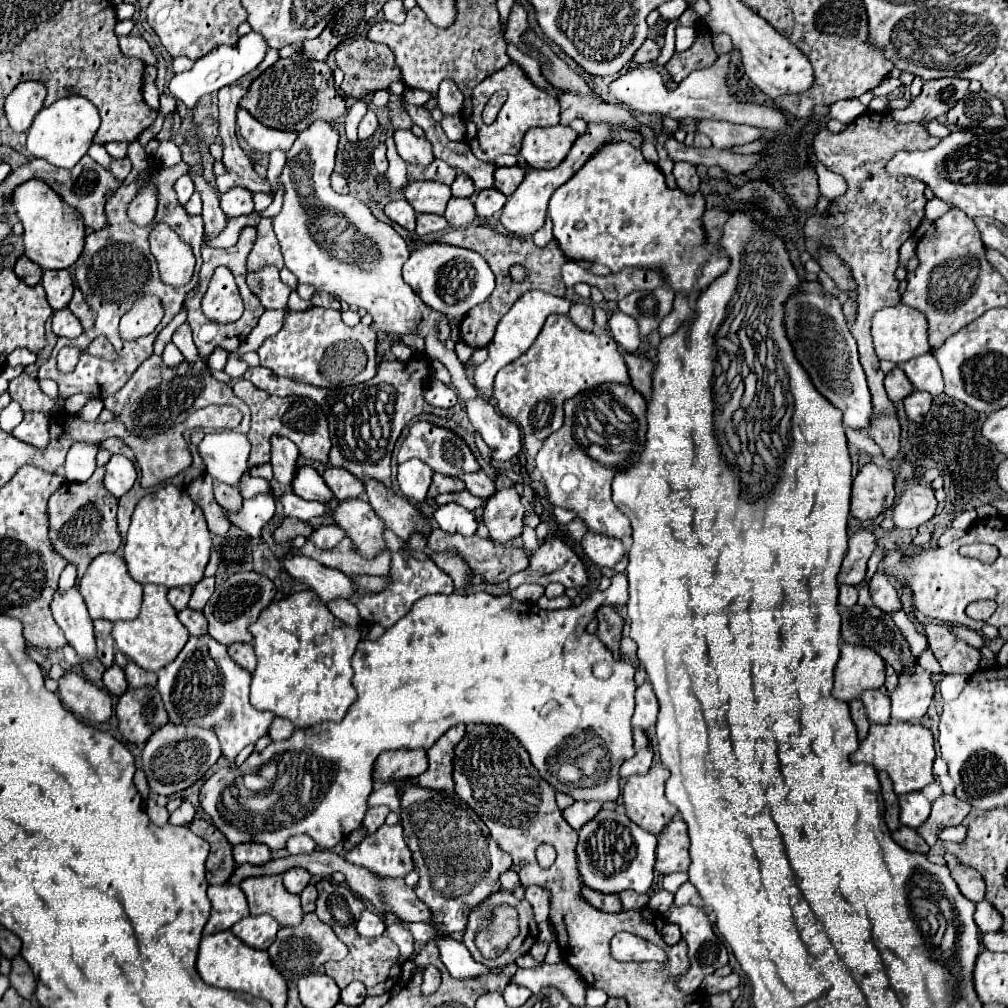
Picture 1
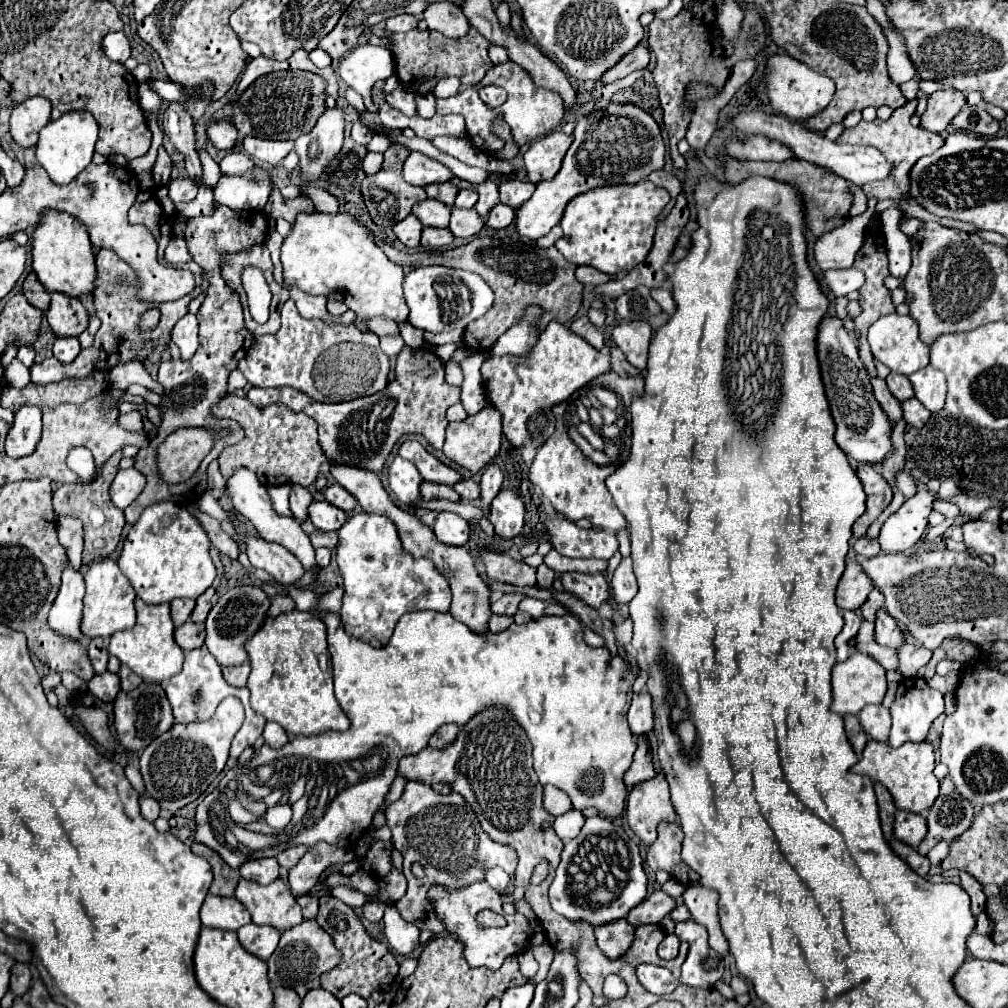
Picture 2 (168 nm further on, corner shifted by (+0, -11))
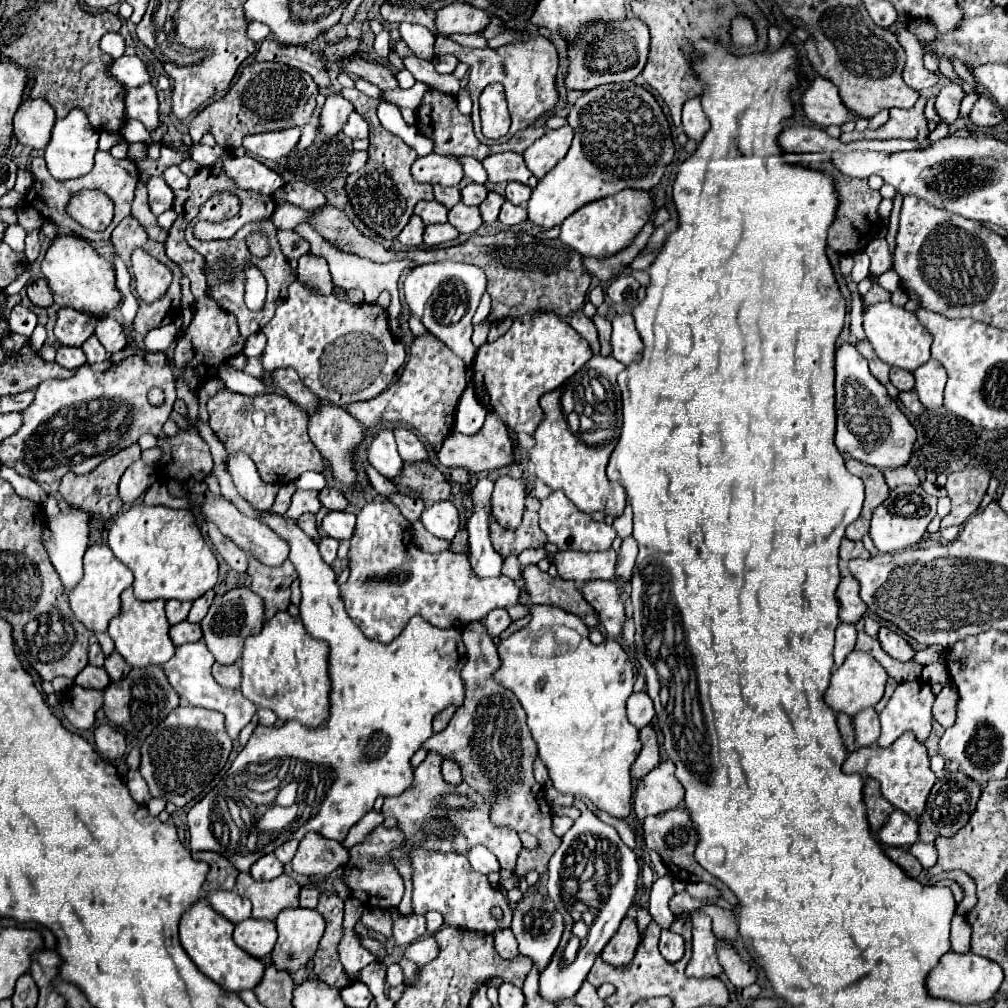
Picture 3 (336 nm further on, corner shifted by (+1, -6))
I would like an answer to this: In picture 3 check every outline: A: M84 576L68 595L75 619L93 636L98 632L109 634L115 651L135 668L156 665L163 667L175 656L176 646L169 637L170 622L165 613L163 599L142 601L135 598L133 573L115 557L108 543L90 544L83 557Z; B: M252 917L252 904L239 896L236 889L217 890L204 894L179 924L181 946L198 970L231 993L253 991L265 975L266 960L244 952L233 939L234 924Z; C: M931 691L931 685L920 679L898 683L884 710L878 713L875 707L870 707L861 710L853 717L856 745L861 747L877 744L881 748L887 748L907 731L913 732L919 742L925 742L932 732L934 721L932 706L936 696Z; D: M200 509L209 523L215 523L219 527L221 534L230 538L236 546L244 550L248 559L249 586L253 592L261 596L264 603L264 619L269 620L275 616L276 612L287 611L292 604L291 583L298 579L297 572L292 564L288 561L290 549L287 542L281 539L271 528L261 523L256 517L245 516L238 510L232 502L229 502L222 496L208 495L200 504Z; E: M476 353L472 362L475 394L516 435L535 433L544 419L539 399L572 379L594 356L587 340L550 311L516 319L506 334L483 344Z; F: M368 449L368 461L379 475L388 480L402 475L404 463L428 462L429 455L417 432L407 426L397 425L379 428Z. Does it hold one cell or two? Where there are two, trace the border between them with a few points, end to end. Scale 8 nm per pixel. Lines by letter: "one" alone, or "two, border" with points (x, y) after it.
A: two, border (131, 587), (128, 587), (120, 595), (120, 610), (108, 623), (106, 631)
B: two, border (204, 895), (208, 904), (233, 925)
C: two, border (880, 713), (880, 733), (877, 743)
D: two, border (249, 558), (254, 558), (268, 566), (280, 566), (287, 561)
E: one
F: two, border (392, 428), (391, 431), (398, 454), (404, 462)

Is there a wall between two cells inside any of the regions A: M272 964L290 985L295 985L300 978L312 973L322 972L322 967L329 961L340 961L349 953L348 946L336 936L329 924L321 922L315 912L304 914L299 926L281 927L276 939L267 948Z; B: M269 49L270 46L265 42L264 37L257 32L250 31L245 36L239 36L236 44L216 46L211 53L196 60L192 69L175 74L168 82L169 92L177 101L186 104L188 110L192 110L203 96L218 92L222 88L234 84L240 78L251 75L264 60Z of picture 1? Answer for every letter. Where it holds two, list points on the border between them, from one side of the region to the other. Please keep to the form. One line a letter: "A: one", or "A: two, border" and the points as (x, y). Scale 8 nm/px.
A: one
B: one

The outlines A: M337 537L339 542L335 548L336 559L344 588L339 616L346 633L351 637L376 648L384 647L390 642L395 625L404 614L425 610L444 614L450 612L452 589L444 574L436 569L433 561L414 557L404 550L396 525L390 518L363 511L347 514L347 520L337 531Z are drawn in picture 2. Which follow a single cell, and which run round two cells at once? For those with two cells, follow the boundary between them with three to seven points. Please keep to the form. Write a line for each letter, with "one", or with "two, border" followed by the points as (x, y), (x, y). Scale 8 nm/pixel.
A: one

